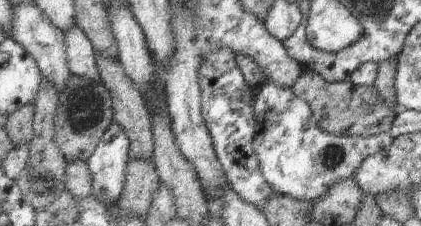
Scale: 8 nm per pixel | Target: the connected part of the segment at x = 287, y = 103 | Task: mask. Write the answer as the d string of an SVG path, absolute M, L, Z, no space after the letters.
M274 82L264 83L254 91L253 114L256 120L257 132L254 134L255 149L259 166L264 179L275 189L276 193L293 197L297 200L314 203L327 194L336 183L353 178L359 165L370 156L386 149L394 138L388 133L375 136L334 135L325 132L313 118L310 106L299 98L291 88L277 86Z

